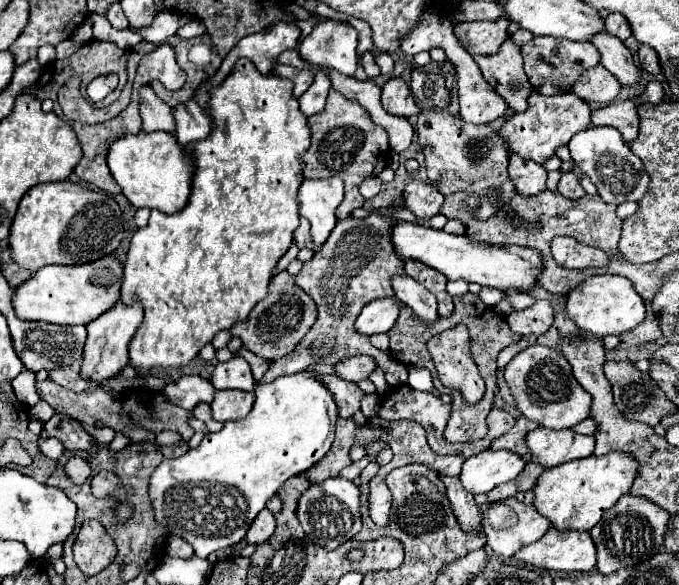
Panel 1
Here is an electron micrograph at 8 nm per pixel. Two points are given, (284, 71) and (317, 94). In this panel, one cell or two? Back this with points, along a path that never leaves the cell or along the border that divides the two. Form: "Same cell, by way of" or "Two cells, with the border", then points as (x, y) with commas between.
Two cells, with the border (298, 99), (309, 89), (309, 86), (311, 86), (311, 84), (313, 83), (314, 73)

